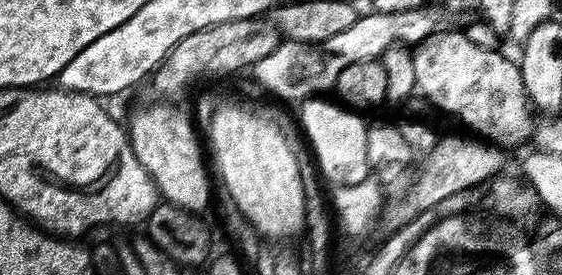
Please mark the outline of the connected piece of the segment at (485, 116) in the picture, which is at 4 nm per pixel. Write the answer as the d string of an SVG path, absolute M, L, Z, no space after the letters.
M439 31L420 42L413 50L414 70L416 71L416 90L423 93L432 104L454 117L459 117L470 129L475 129L479 138L489 139L495 146L503 150L514 149L532 137L532 119L530 123L531 106L525 93L519 66L509 61L497 48L481 49L475 43L470 43L465 32L446 33Z

